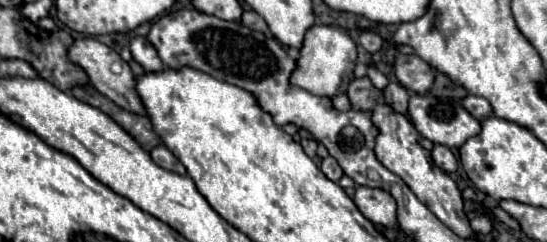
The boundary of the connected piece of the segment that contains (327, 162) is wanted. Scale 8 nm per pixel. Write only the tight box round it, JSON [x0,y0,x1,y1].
[321,155,343,183]

